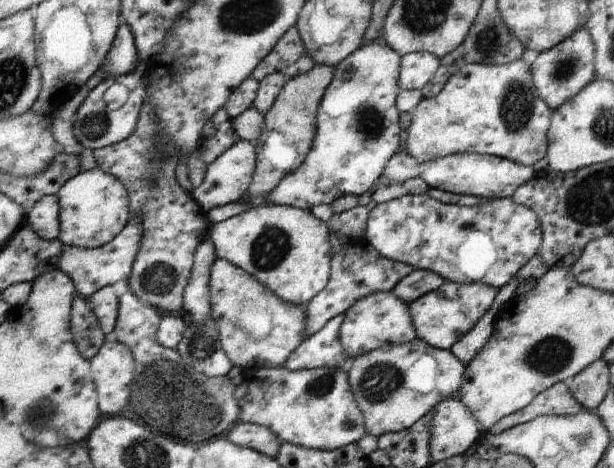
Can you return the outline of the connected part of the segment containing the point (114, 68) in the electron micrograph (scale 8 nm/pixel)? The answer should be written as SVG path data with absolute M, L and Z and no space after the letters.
M121 22L118 27L112 48L108 51L104 70L108 76L122 76L130 74L138 66L135 36L127 23Z

